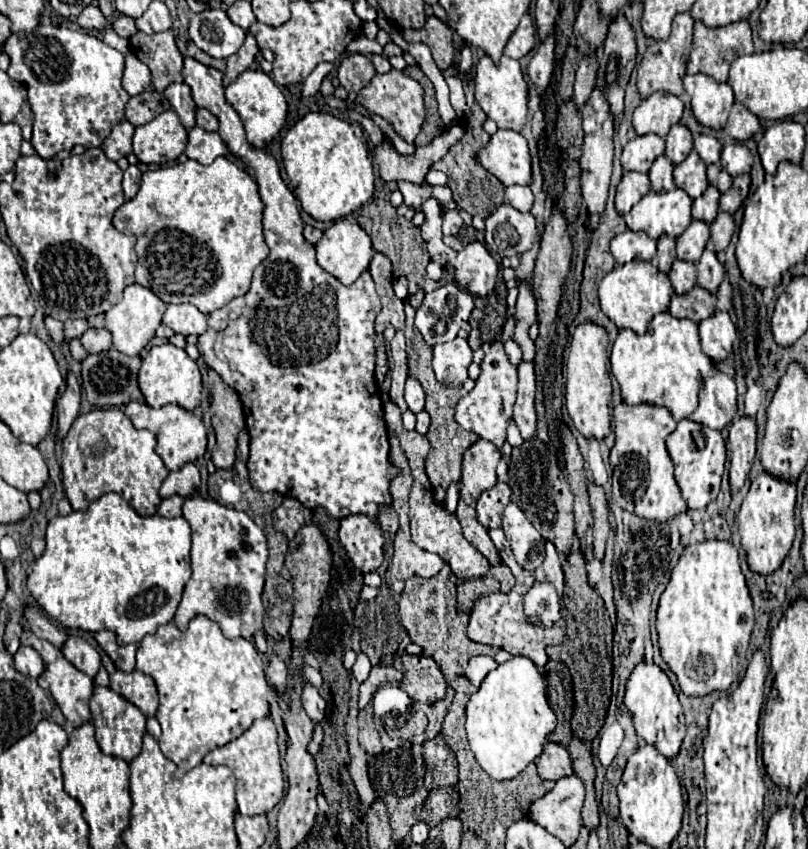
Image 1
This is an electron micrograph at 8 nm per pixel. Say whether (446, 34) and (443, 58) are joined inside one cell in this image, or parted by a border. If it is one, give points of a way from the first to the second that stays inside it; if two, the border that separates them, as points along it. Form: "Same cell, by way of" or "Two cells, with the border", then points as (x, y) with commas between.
Same cell, by way of (440, 46)

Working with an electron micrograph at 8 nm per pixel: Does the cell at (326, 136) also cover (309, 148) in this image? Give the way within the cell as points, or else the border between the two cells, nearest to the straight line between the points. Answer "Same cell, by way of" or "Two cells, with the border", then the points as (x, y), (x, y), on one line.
Same cell, by way of (318, 143)

